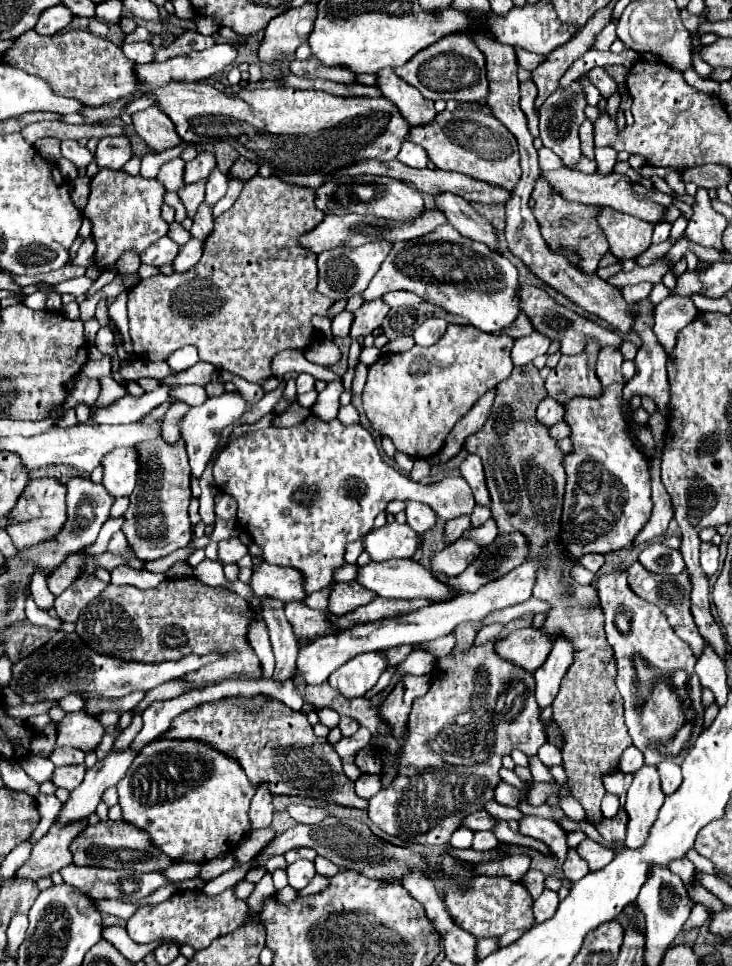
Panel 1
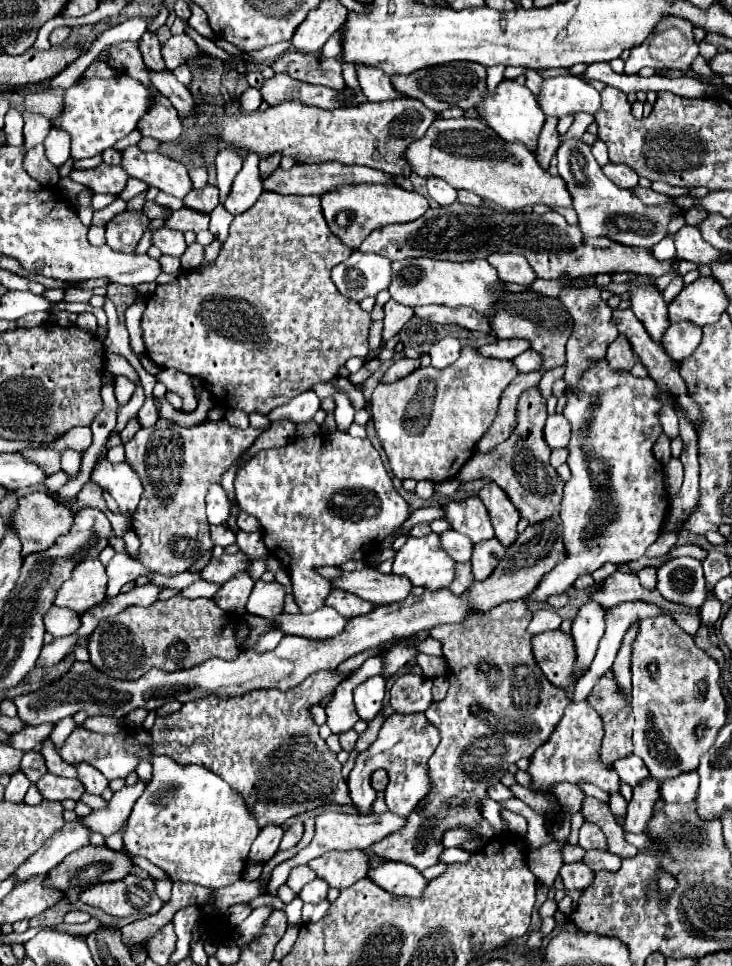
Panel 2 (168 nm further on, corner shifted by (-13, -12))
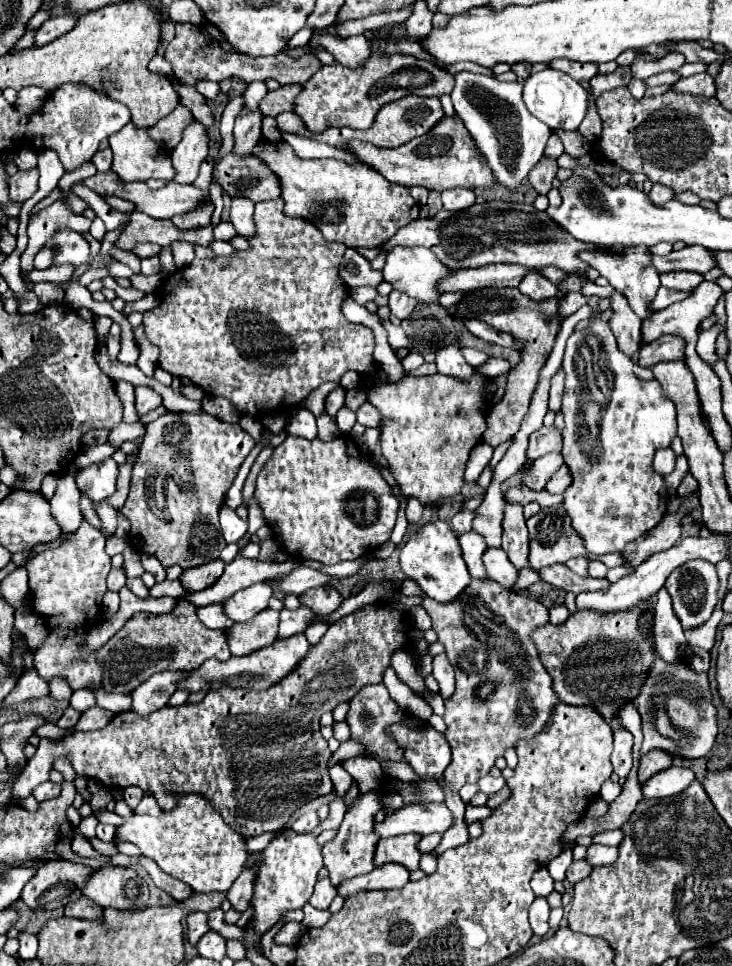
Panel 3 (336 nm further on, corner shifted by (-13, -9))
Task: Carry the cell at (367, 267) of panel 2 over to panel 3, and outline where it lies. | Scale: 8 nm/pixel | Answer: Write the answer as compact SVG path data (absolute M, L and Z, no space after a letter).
M346 249L340 263L340 279L350 289L356 289L362 285L378 287L378 283L382 281L382 271L374 271L370 267L370 261L360 257L360 253L356 253L354 249Z

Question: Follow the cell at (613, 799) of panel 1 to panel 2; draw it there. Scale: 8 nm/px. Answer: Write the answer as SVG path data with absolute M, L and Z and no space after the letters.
M612 792L610 794L609 807L616 817L625 817L625 810L627 809L627 806L628 802L619 792Z

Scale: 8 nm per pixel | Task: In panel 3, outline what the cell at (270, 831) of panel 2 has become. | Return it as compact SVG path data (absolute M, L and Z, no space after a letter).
M244 869L240 873L240 877L234 881L232 889L228 889L226 899L232 903L232 909L238 913L244 913L248 903L252 897L252 873L248 873L248 869Z

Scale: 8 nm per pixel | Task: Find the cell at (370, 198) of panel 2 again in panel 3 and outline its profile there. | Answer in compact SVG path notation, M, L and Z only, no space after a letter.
M266 139L252 149L252 155L278 177L284 215L316 225L326 241L338 241L346 247L376 247L418 217L420 207L406 187L388 183L388 179L362 163L300 159L288 143L270 143Z

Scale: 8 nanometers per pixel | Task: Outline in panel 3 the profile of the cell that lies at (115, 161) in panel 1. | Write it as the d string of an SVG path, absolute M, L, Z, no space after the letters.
M110 149L98 151L98 153L92 157L92 163L96 165L98 171L108 171L108 169L110 169L110 163L112 163L112 151L110 151Z

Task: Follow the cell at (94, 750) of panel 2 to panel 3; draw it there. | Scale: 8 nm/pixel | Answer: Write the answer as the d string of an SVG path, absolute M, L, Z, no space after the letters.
M382 603L366 605L330 625L322 641L310 647L296 669L264 691L222 687L220 691L208 691L200 703L184 703L180 707L166 705L146 717L126 711L118 713L104 729L98 731L74 733L58 743L52 739L40 739L40 747L34 757L14 781L8 803L22 803L38 783L50 781L52 761L68 755L78 775L98 779L108 789L126 789L136 785L142 791L150 791L158 807L164 811L172 811L178 805L174 795L198 793L210 801L222 819L232 825L236 833L242 833L244 839L268 831L280 831L298 807L316 797L334 793L326 765L330 751L318 725L322 713L334 711L338 703L348 703L364 685L382 683L384 671L390 667L392 653L412 645L410 631L412 623L406 613Z

